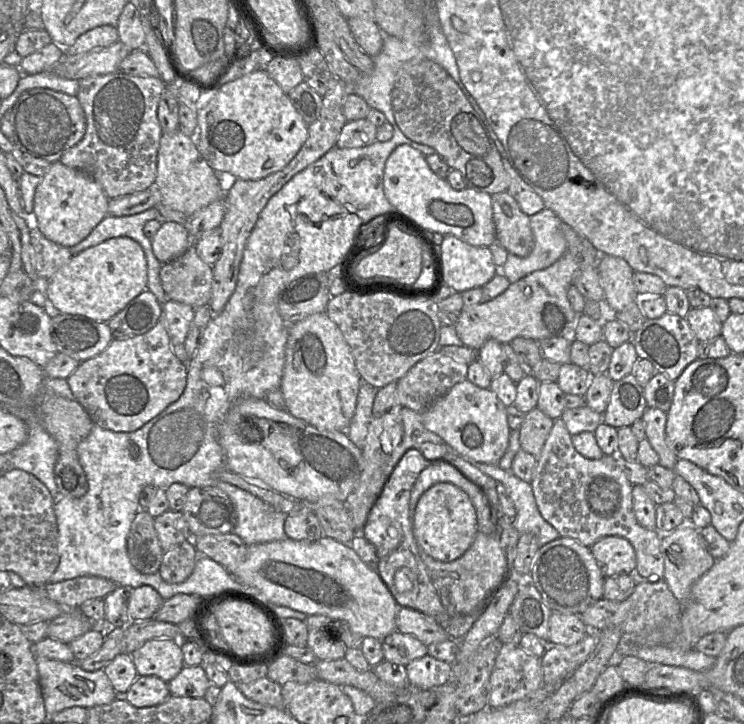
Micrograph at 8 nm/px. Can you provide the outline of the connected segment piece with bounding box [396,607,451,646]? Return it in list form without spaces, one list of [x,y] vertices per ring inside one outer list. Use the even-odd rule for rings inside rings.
[[[400,607],[396,616],[396,630],[411,634],[426,646],[451,638],[435,619],[408,607]]]

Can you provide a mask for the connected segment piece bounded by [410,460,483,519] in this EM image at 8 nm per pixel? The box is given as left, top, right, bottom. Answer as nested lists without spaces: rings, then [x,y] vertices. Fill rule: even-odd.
[[[437,460],[432,462],[419,474],[415,484],[413,485],[410,497],[411,519],[413,519],[414,511],[421,495],[431,486],[440,482],[448,482],[463,489],[471,499],[476,512],[483,511],[482,506],[479,504],[477,499],[475,486],[461,475],[456,467]]]

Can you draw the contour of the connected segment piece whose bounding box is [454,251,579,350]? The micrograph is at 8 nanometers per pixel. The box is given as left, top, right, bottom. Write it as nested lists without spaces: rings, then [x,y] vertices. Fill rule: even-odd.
[[[566,251],[551,266],[510,283],[497,297],[463,307],[454,325],[457,336],[465,346],[475,350],[479,350],[489,339],[506,344],[516,337],[533,340],[557,336],[572,337],[579,314],[571,307],[567,291],[573,285],[578,269],[574,256]]]

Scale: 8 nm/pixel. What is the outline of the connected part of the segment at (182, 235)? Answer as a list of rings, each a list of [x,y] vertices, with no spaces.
[[[163,221],[151,239],[154,255],[161,263],[166,263],[183,254],[192,239],[187,225]]]

